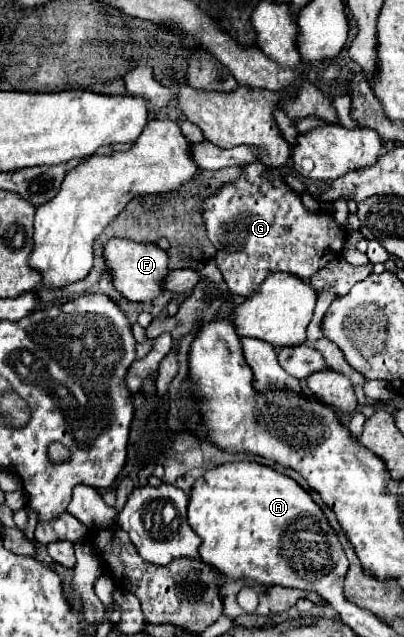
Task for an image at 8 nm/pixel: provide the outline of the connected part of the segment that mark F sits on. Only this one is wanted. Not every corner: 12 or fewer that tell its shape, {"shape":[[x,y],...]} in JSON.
{"shape":[[110,239],[104,257],[130,301],[166,291],[168,253]]}

